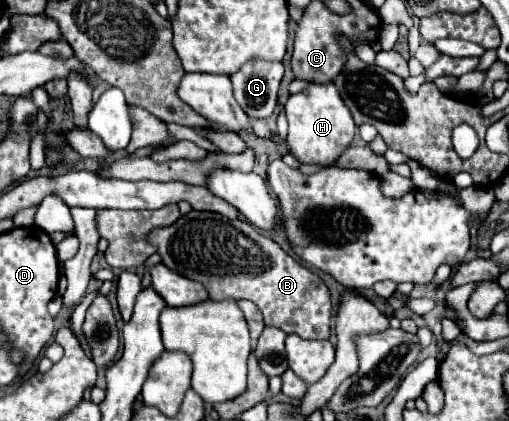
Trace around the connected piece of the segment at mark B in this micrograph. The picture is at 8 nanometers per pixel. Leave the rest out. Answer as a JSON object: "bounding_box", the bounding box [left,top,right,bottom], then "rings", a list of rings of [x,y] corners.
{"bounding_box":[149,211,333,339],"rings":[[[191,211],[179,217],[177,223],[169,227],[155,227],[149,233],[149,243],[157,247],[157,253],[161,255],[165,267],[177,271],[183,277],[203,283],[211,299],[249,299],[261,309],[265,325],[279,327],[285,333],[297,333],[303,339],[329,339],[333,317],[329,287],[321,281],[319,275],[289,257],[271,237],[261,235],[251,223],[245,223],[243,219],[227,219],[211,211]]]}

